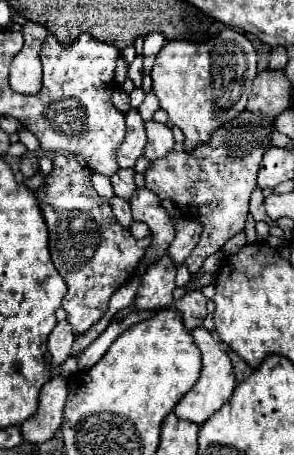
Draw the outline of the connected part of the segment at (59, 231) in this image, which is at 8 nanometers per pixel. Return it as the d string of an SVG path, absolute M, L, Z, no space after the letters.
M56 155L52 167L54 169L46 175L44 187L34 195L50 233L50 255L54 267L68 283L68 293L62 301L62 307L68 313L66 321L72 325L74 335L82 335L104 317L112 293L136 271L138 261L144 257L152 239L134 239L132 233L114 219L110 203L98 197L92 187L90 167L66 155Z

